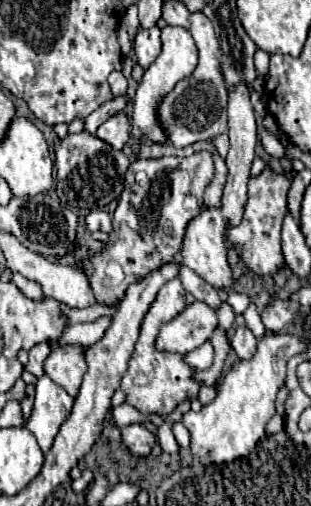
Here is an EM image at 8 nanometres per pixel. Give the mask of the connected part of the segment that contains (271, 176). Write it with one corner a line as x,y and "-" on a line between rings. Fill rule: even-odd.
264,167
260,175
250,175
248,179
248,199
244,205
244,215
238,225
230,225
226,229
226,247
238,247
242,263
258,277
274,275
284,265
282,255
282,221
286,217
286,193
290,189
290,179
284,173
276,173
270,167

